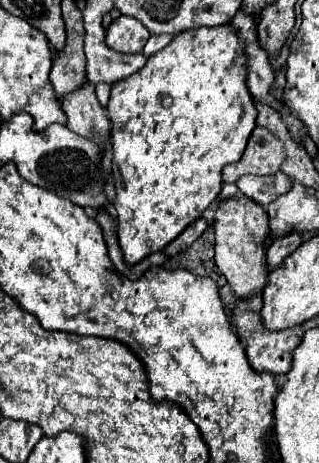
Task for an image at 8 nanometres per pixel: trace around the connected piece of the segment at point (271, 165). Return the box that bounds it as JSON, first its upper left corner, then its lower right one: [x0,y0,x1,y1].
[223,127,285,183]

